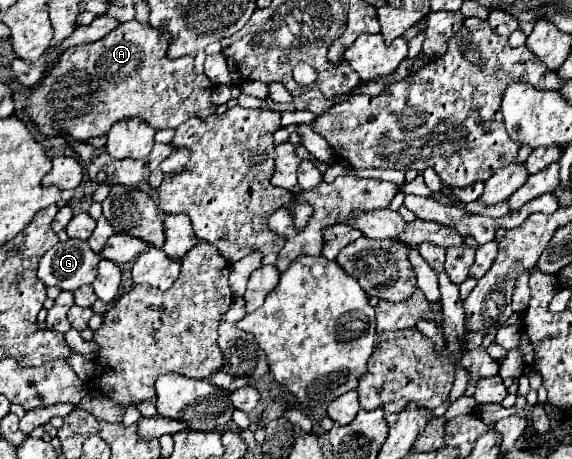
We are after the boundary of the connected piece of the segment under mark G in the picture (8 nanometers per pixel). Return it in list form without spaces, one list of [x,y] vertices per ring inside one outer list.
[[[85,240],[57,242],[39,262],[37,276],[45,286],[57,286],[61,290],[77,290],[85,284],[93,284],[97,264],[101,256],[95,254]]]

